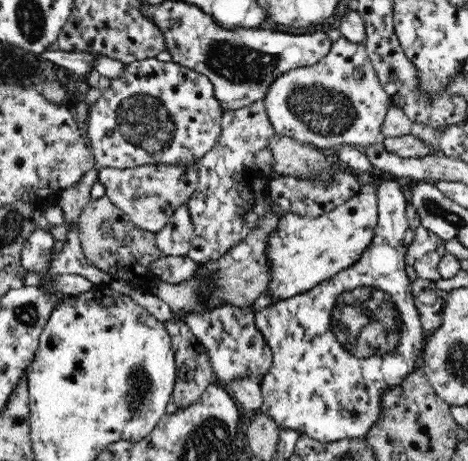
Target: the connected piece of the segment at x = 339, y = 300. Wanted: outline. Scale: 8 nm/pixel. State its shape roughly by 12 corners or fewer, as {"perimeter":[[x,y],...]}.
{"perimeter":[[377,183],[350,267],[253,315],[281,429],[362,438],[427,333],[410,203]]}

